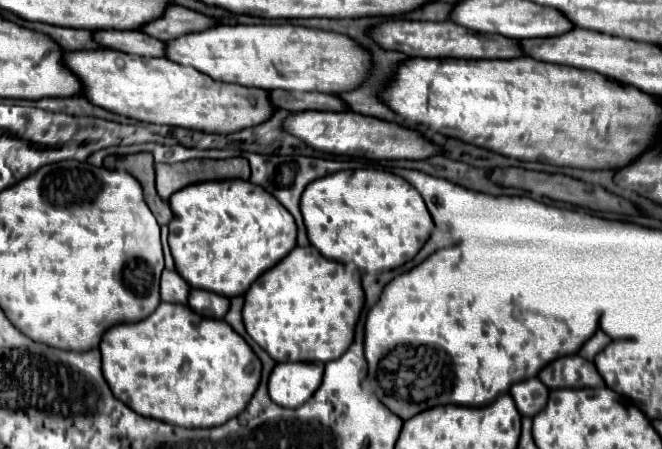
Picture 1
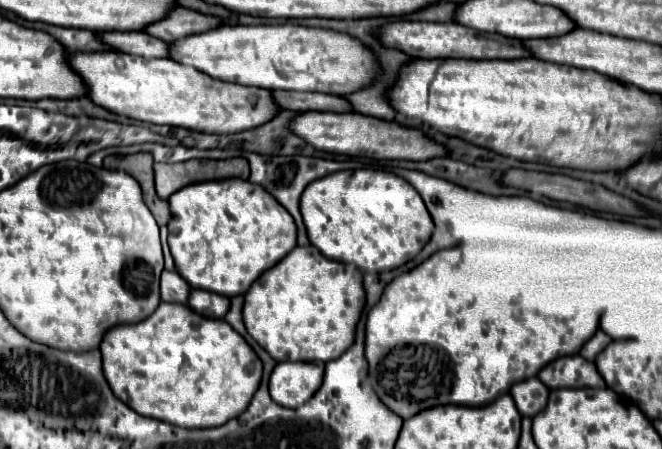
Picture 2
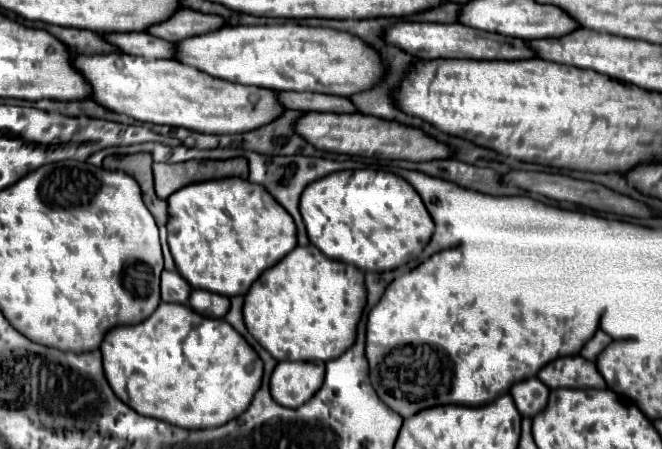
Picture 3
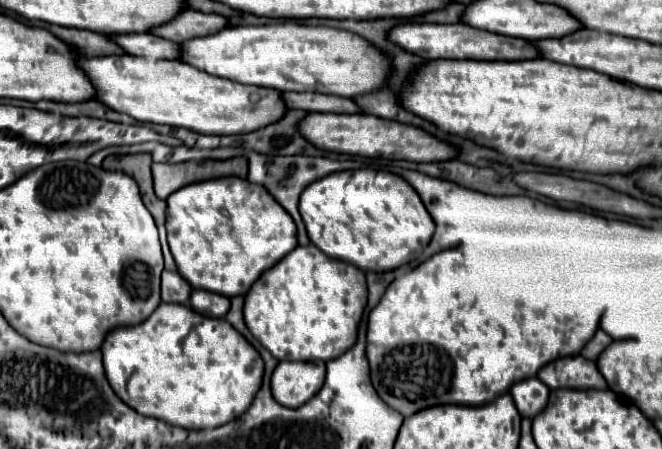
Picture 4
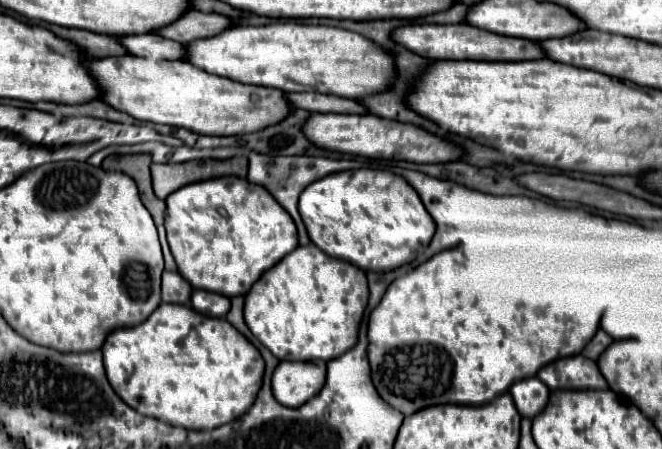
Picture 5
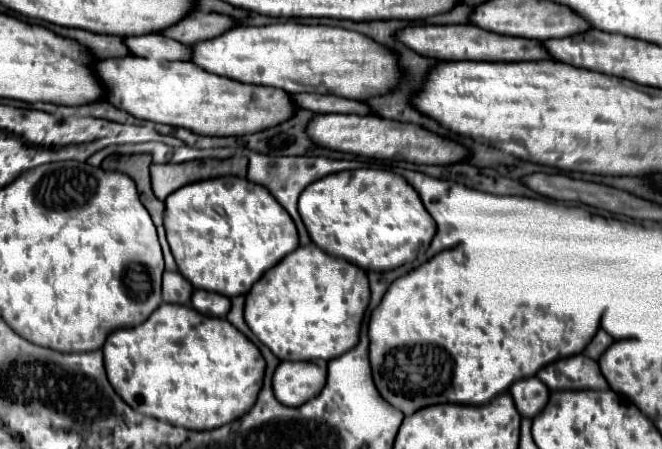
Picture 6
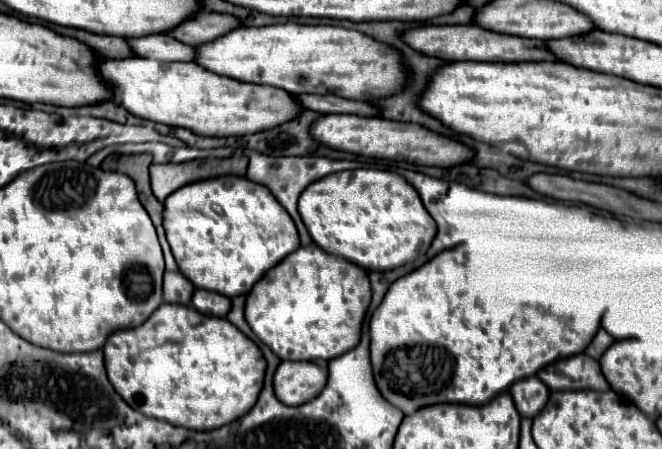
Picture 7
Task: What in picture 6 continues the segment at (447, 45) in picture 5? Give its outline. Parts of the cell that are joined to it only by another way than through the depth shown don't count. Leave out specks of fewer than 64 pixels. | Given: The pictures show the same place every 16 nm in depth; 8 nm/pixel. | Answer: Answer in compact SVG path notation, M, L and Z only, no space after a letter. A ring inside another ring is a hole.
M424 24L424 26L414 26L414 28L404 28L398 32L398 40L422 56L430 56L430 58L438 58L438 60L478 60L478 62L552 60L552 56L548 56L548 52L544 52L542 40L500 36L496 32L476 28L474 24L456 24L456 26Z

